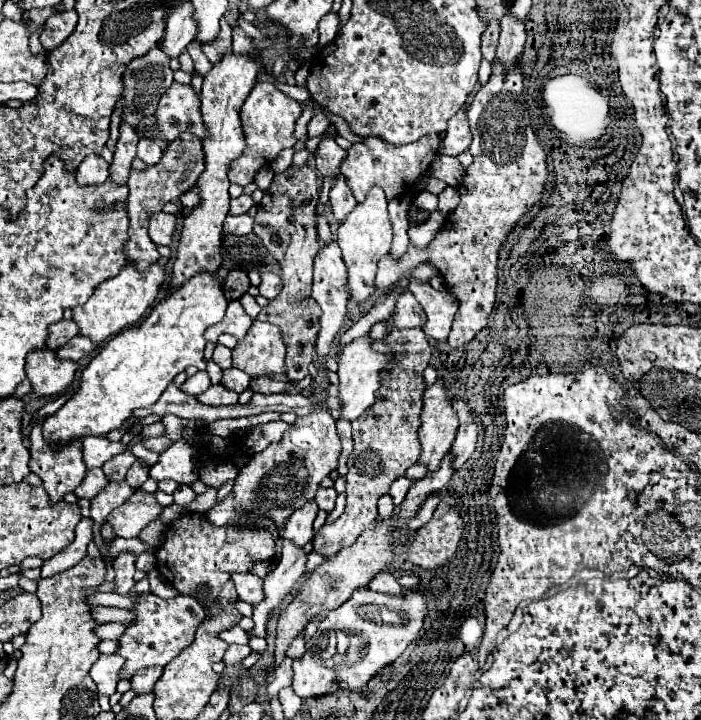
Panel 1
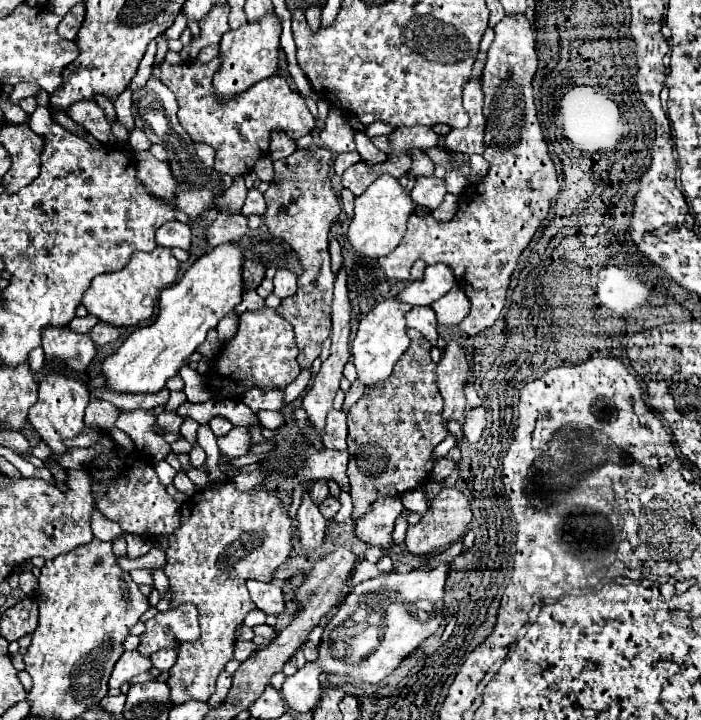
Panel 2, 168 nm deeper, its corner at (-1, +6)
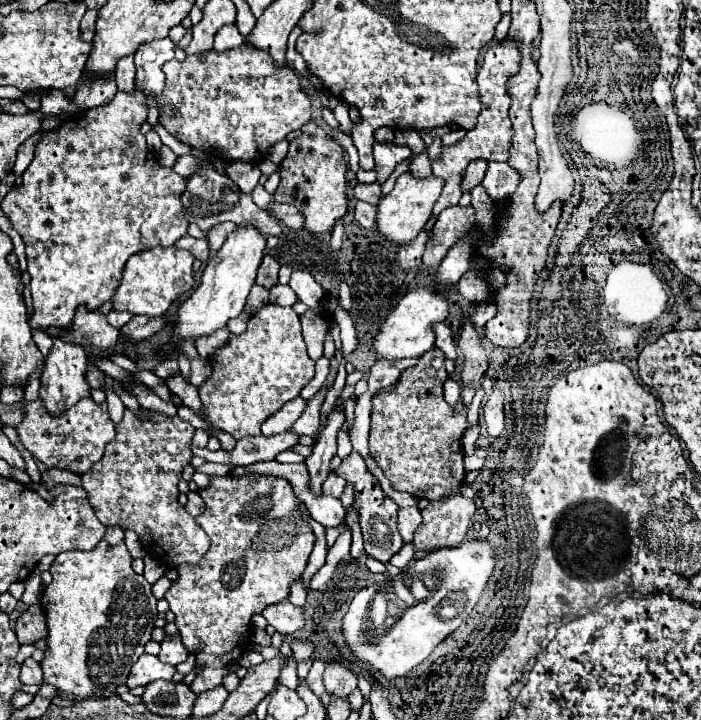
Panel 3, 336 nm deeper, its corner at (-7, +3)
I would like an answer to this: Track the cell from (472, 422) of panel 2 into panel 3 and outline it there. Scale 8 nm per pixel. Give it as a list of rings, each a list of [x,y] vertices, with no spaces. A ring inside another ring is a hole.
[[[495,389],[491,393],[491,397],[487,399],[485,403],[485,409],[483,409],[483,417],[485,417],[485,427],[487,427],[487,433],[491,437],[499,437],[505,429],[505,413],[503,413],[503,405],[505,405],[505,397],[499,389]]]

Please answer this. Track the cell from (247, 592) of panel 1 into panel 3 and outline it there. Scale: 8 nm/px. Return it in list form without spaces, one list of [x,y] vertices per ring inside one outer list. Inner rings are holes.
[[[289,601],[267,607],[267,611],[263,611],[263,617],[269,621],[269,625],[277,629],[277,633],[283,633],[283,635],[293,635],[305,625],[303,609],[291,605]]]

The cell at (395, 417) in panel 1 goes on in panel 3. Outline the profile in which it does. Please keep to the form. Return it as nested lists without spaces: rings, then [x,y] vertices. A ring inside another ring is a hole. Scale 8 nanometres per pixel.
[[[437,347],[421,355],[417,367],[401,373],[391,393],[381,393],[373,399],[371,413],[371,457],[379,463],[393,489],[429,501],[421,511],[423,521],[413,539],[413,545],[421,551],[463,543],[476,512],[474,500],[459,493],[465,479],[461,435],[467,429],[469,407],[459,401],[449,405],[443,399],[443,383],[449,377],[443,361],[445,355]]]

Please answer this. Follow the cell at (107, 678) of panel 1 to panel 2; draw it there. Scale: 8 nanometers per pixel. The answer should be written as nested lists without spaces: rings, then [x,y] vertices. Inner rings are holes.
[[[123,652],[123,656],[115,662],[115,668],[109,678],[109,688],[121,688],[133,676],[147,672],[151,668],[149,658],[141,656],[139,652]]]

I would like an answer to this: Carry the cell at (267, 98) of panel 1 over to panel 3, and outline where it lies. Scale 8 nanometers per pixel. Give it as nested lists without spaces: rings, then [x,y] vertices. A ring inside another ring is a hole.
[[[239,45],[231,51],[211,49],[197,55],[187,55],[183,63],[171,59],[163,65],[163,73],[165,87],[159,95],[163,109],[159,123],[181,143],[215,157],[259,163],[271,145],[285,139],[287,133],[301,129],[311,119],[311,101],[301,89],[295,69],[287,65],[275,67],[267,51],[255,49],[251,45]]]

